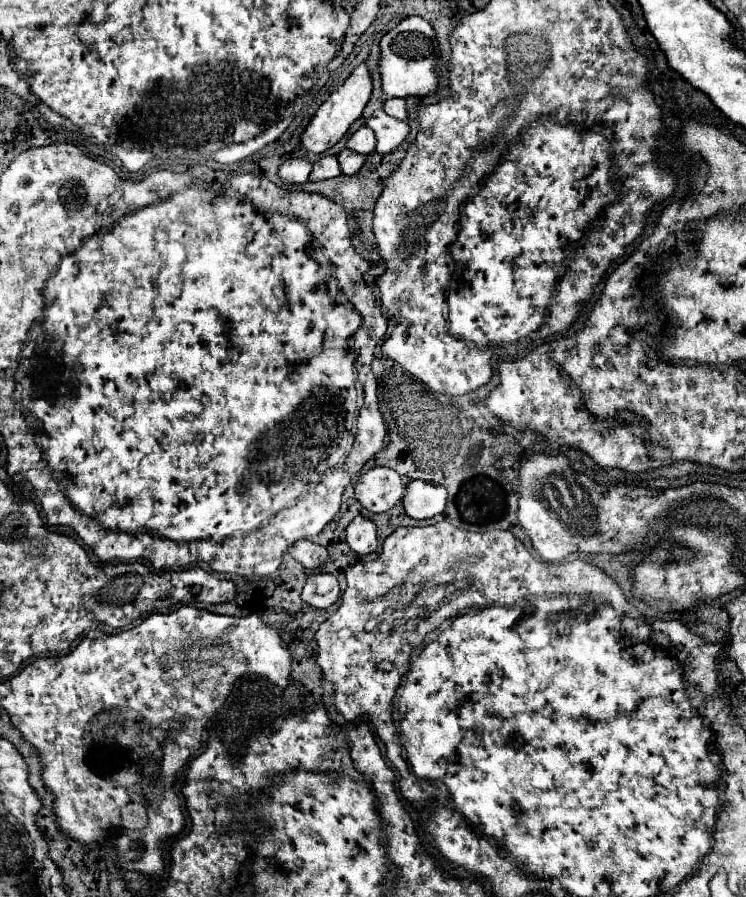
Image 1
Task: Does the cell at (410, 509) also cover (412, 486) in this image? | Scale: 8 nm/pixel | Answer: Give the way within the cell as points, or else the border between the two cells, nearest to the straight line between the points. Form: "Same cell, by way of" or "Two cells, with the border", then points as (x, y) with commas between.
Same cell, by way of (410, 498)

